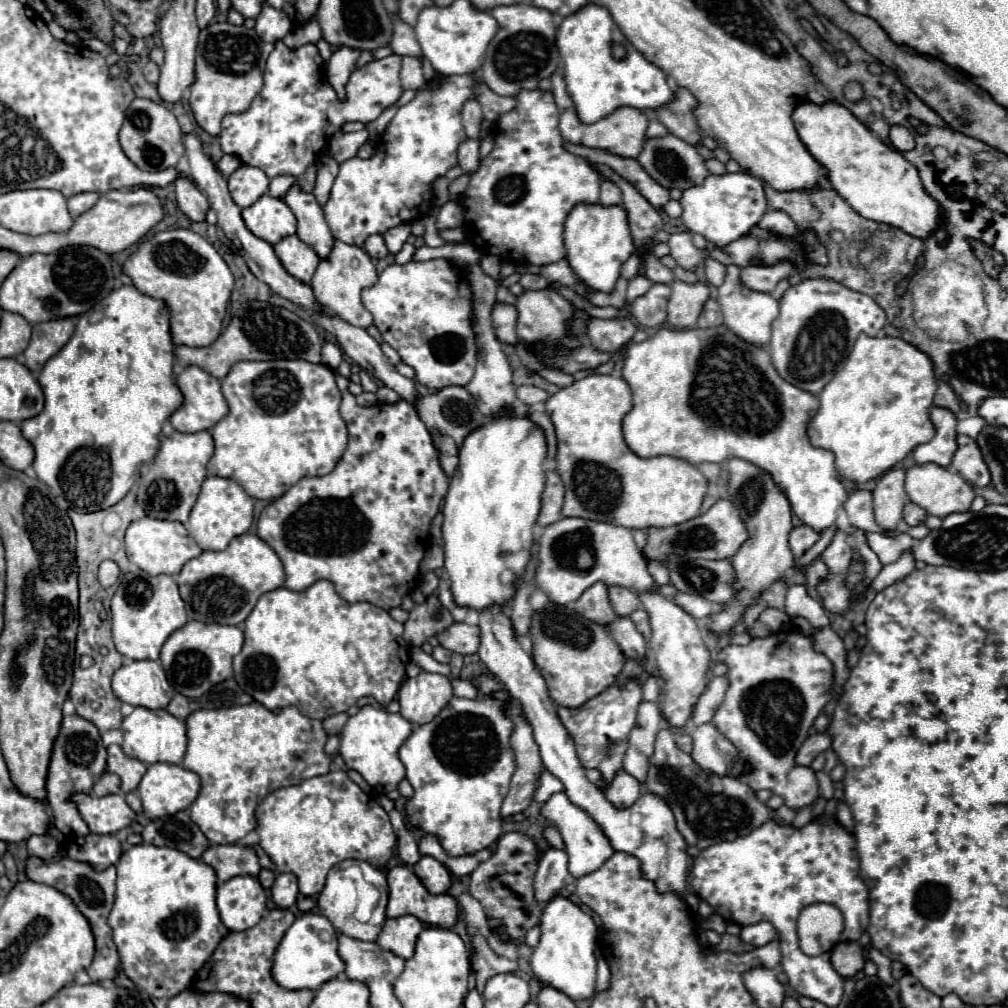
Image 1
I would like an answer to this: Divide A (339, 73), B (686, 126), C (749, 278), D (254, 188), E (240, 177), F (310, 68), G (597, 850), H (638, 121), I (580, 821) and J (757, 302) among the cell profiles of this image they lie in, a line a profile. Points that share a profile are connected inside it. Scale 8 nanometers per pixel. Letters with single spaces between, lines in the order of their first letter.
A
B
C
D E
F
G I
H
J

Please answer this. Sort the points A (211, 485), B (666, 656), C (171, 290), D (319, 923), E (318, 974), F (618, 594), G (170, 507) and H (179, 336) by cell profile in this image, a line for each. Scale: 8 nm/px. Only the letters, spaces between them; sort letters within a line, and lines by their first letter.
A
B
C H
D E
F
G

